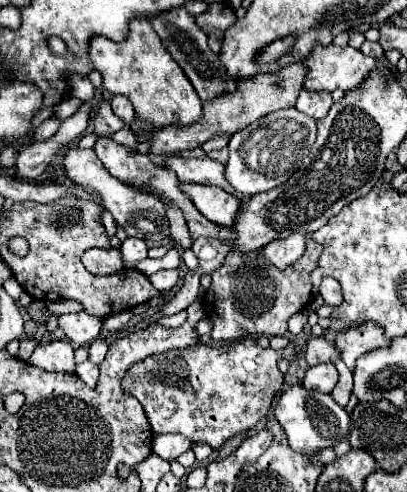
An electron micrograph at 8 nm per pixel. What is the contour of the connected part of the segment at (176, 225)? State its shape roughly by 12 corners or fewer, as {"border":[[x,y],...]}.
{"border":[[170,201],[166,205],[170,237],[182,249],[192,245],[182,211]]}

